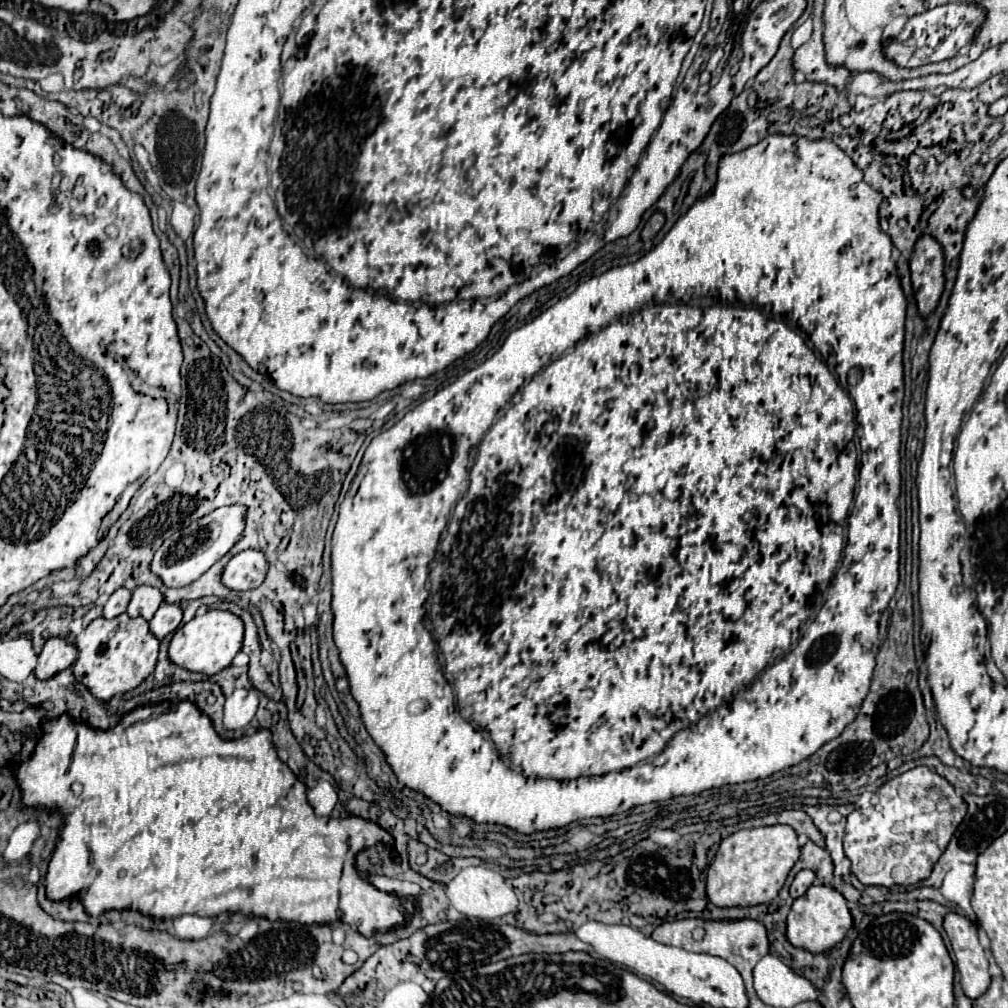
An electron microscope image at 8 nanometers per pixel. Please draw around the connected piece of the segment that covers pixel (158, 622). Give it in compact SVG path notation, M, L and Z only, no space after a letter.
M163 601L161 607L157 609L155 617L151 619L149 629L151 629L151 633L157 639L163 639L171 631L175 631L179 627L179 623L181 623L181 609L179 609L179 605L171 605L171 603Z

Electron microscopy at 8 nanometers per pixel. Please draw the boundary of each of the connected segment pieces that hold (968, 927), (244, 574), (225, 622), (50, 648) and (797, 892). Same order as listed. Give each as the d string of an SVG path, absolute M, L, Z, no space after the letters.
M949 913L945 917L943 927L951 939L951 947L961 973L963 993L969 999L981 997L991 985L991 975L989 975L989 961L979 943L973 923L963 915Z
M247 549L233 555L231 561L223 567L221 583L231 591L255 589L263 583L267 569L269 569L269 563L265 555L257 549Z
M207 611L203 615L193 617L189 623L185 623L175 631L169 645L169 659L177 667L213 677L231 665L233 657L241 651L241 641L243 641L243 621L237 615L229 611Z
M53 637L45 643L43 651L37 657L37 667L35 667L35 677L37 679L51 679L53 675L61 673L63 669L71 667L77 657L75 645L69 639L59 639Z
M799 871L793 879L793 883L791 883L791 889L789 889L791 897L793 899L801 897L813 883L815 883L815 873L813 871Z

